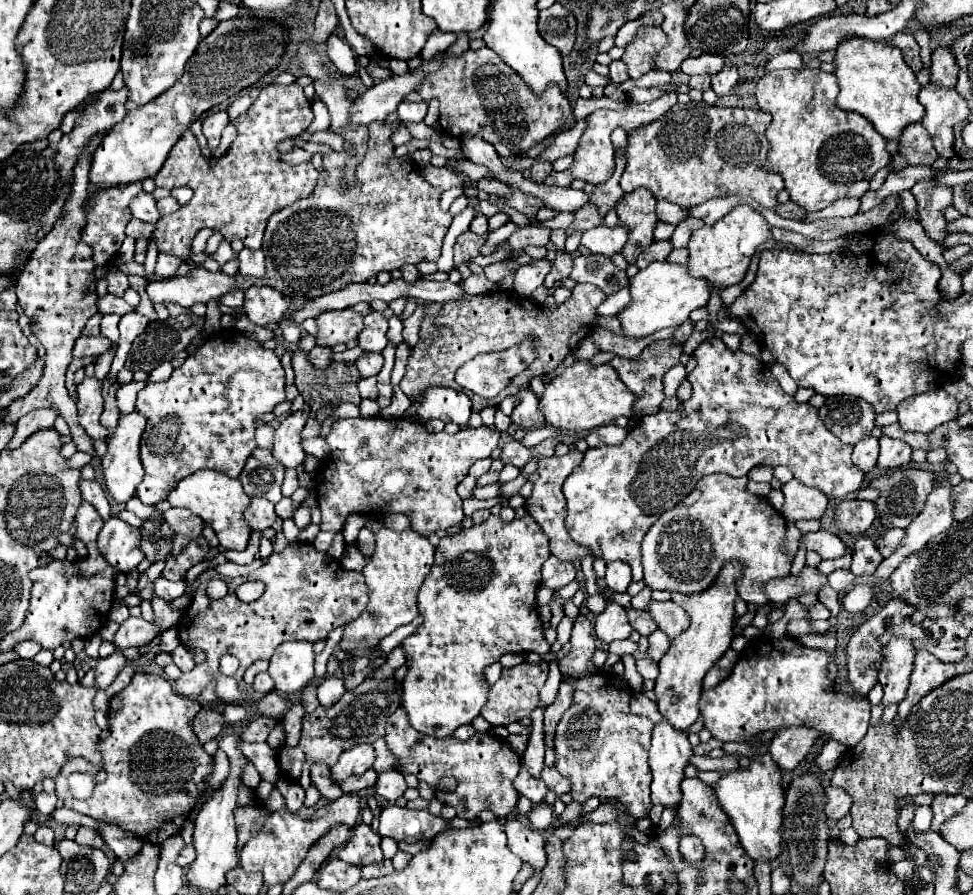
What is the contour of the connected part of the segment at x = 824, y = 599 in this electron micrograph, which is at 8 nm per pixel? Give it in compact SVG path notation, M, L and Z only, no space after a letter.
M829 585L824 586L818 593L819 601L822 602L831 612L832 616L837 616L841 606L838 593Z

